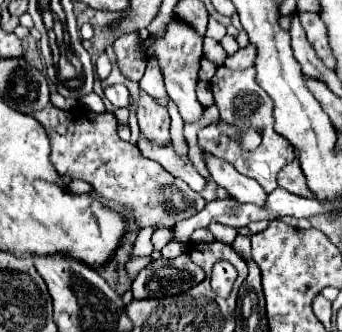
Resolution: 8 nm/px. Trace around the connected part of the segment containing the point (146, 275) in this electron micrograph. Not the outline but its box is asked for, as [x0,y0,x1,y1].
[132,254,204,300]

